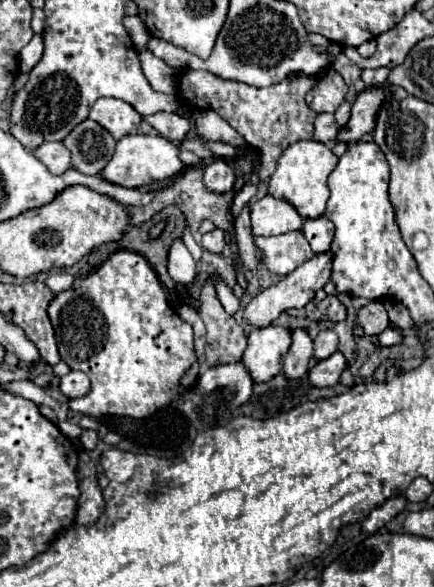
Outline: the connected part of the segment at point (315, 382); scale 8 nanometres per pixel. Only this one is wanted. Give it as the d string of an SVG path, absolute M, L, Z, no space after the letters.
M336 351L332 357L318 361L310 373L308 373L308 381L312 387L332 387L338 383L342 369L346 367L346 359L340 351Z

